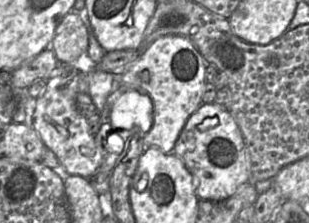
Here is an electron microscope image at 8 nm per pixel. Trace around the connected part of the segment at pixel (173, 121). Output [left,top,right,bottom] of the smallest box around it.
[119,35,206,154]

